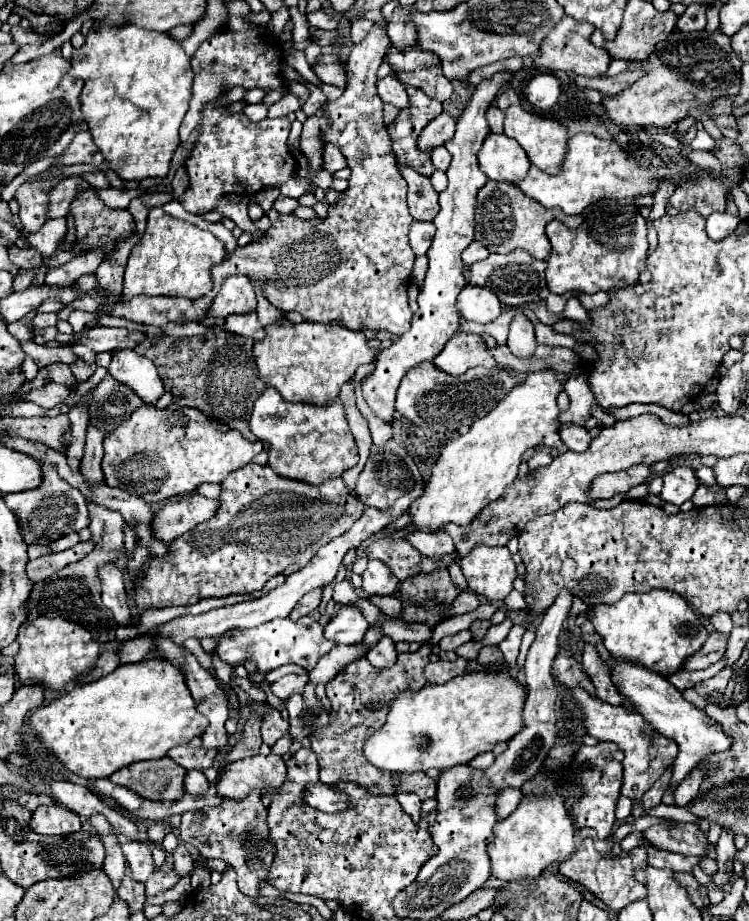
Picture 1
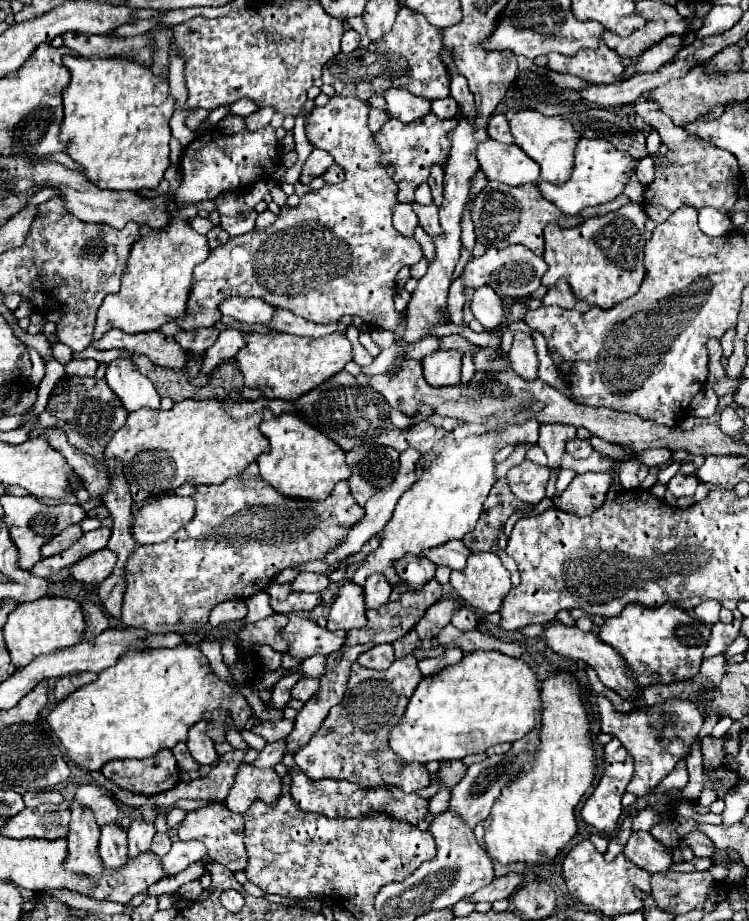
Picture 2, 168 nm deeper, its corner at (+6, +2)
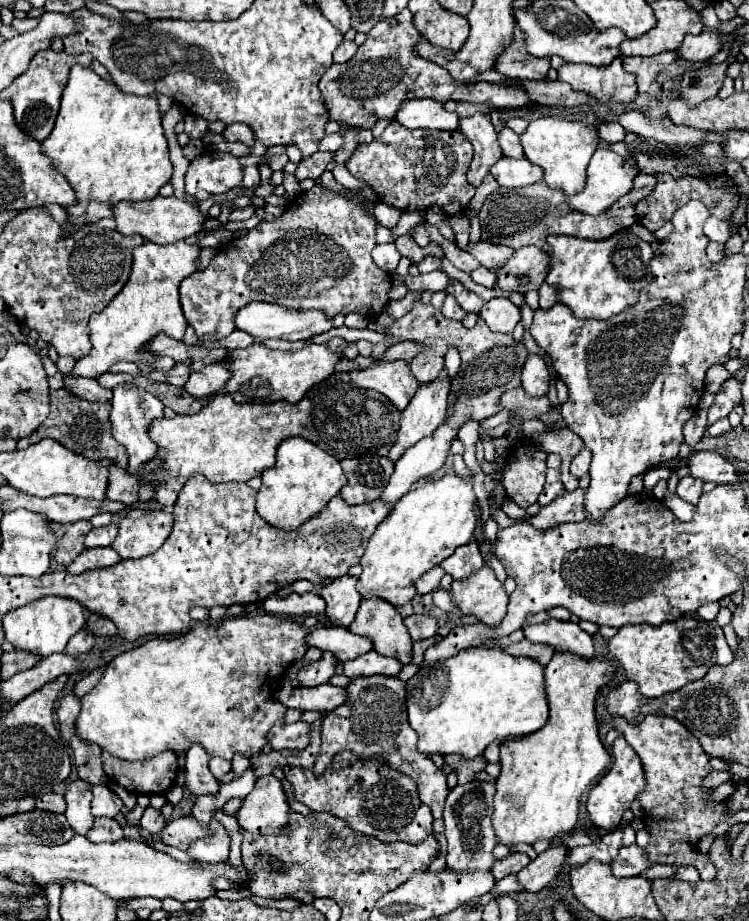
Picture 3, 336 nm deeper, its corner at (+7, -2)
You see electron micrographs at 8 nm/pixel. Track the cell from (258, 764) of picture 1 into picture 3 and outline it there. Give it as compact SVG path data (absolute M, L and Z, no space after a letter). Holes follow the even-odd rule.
M258 777L256 787L242 799L236 813L238 825L244 831L258 835L274 835L288 823L288 803L282 783L272 777Z

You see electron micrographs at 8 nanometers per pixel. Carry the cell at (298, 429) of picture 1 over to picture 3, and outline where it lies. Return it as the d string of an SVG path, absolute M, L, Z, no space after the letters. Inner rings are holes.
M288 437L278 445L276 465L262 473L262 487L258 491L256 509L266 523L286 531L296 529L304 521L314 517L334 495L340 493L344 485L346 477L336 457L328 455L318 445L306 439Z

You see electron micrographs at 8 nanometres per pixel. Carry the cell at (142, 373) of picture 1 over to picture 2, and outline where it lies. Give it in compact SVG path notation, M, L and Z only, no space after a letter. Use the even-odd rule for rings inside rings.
M115 359L107 369L105 381L121 399L127 413L137 411L141 407L159 409L161 397L157 389L151 385L147 377L143 377L139 371L133 369L131 359Z

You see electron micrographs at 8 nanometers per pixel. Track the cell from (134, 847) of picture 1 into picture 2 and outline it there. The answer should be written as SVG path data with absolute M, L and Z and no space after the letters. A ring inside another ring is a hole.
M143 819L133 821L127 829L129 835L129 857L137 857L139 853L145 853L151 849L151 839L155 835L155 825L147 823Z

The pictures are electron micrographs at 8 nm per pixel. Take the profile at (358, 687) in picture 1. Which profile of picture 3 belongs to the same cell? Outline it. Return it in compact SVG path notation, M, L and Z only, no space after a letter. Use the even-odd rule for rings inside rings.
M380 675L356 677L346 687L346 703L330 711L322 721L322 747L312 771L316 775L324 773L332 765L332 759L344 751L354 753L360 761L380 757L386 767L410 777L418 785L420 801L432 809L434 819L440 819L448 795L446 775L432 763L432 759L416 751L416 741L418 735L408 725L406 715L406 681Z

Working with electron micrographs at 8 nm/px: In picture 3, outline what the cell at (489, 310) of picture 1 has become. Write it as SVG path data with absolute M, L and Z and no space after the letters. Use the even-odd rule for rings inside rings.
M502 295L486 301L478 315L492 331L498 333L512 333L514 325L520 321L520 309L508 297Z

